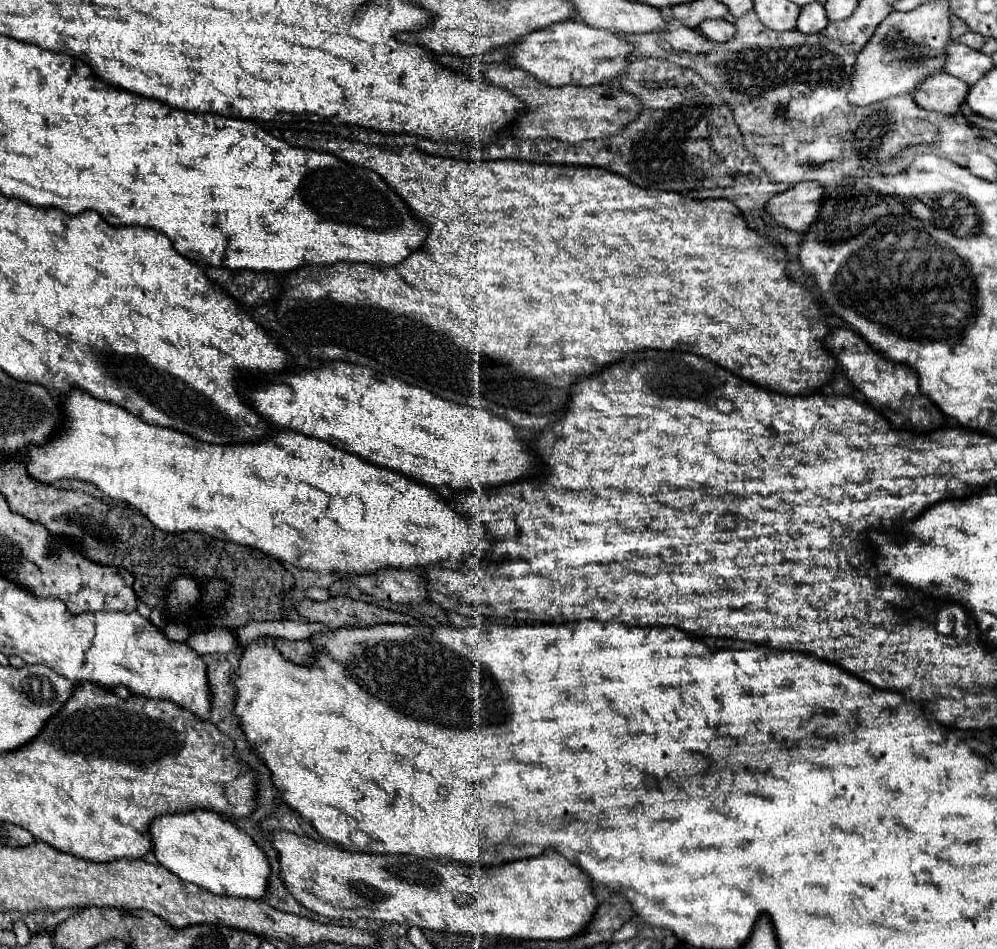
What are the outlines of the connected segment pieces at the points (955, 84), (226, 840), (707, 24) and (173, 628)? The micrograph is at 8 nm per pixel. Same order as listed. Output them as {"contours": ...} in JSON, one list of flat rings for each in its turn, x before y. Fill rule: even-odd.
{"contours":[[[945,72,931,74,921,82,913,92,913,100,923,110,935,110,943,114,957,114,961,104,965,102,965,92,969,86,959,78,953,78]],[[211,810,165,814,151,822,153,852,165,868,181,880,197,884,217,896,239,896,261,900,269,888,271,866,263,848,249,834,239,830,233,820]],[[713,18,703,20,699,30,709,40,715,40,715,42,727,42,735,34,735,26,731,22,727,22,727,20,713,20]],[[168,623,165,627,165,634,169,640,184,642,189,638,190,628,180,623]]]}

